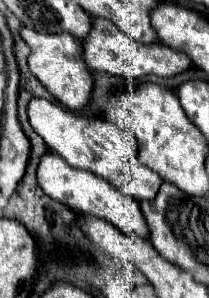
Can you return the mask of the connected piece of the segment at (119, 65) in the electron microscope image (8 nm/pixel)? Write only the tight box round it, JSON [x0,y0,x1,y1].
[84,18,192,80]

